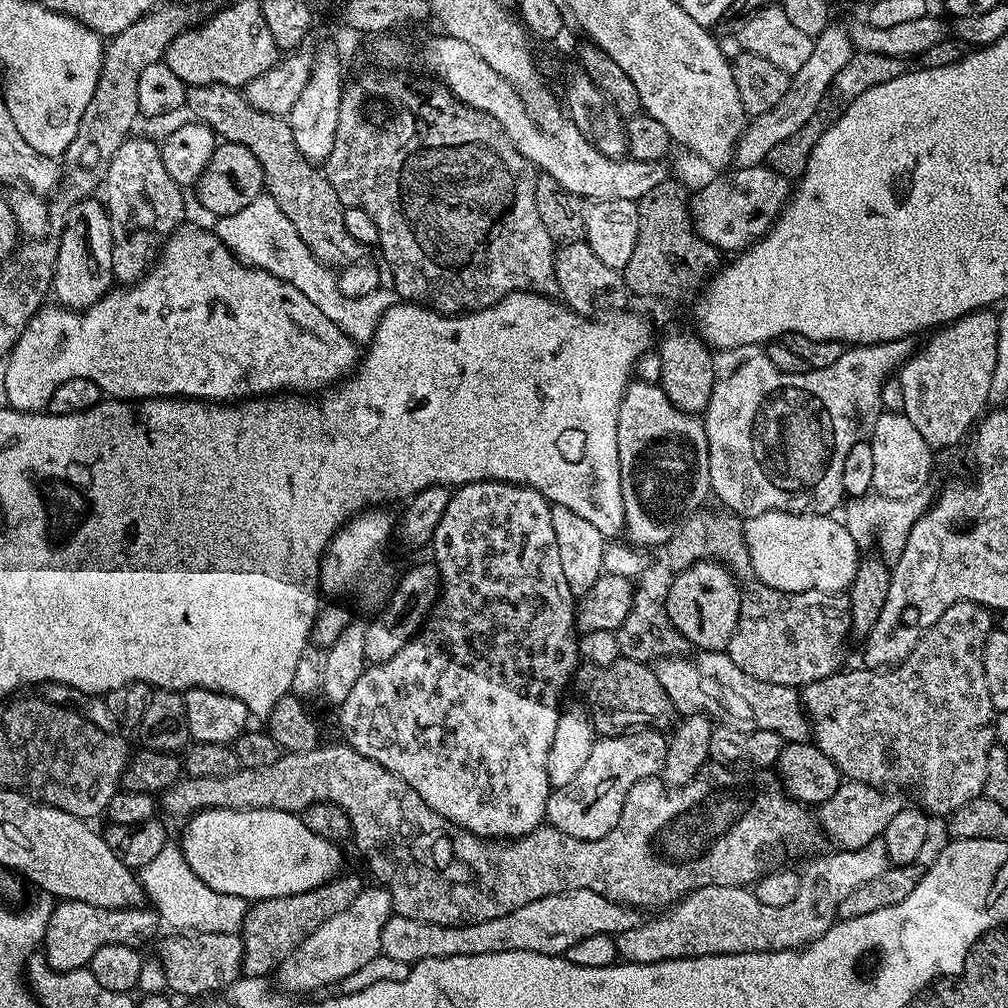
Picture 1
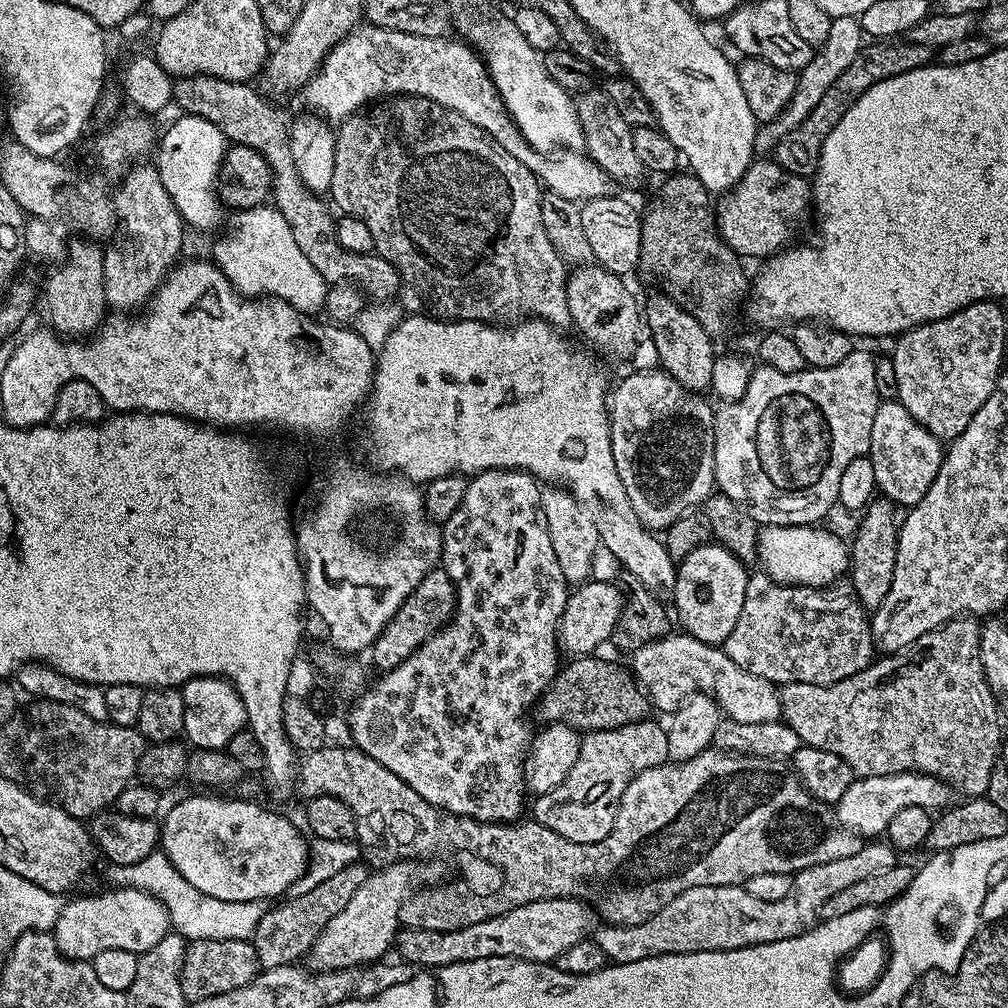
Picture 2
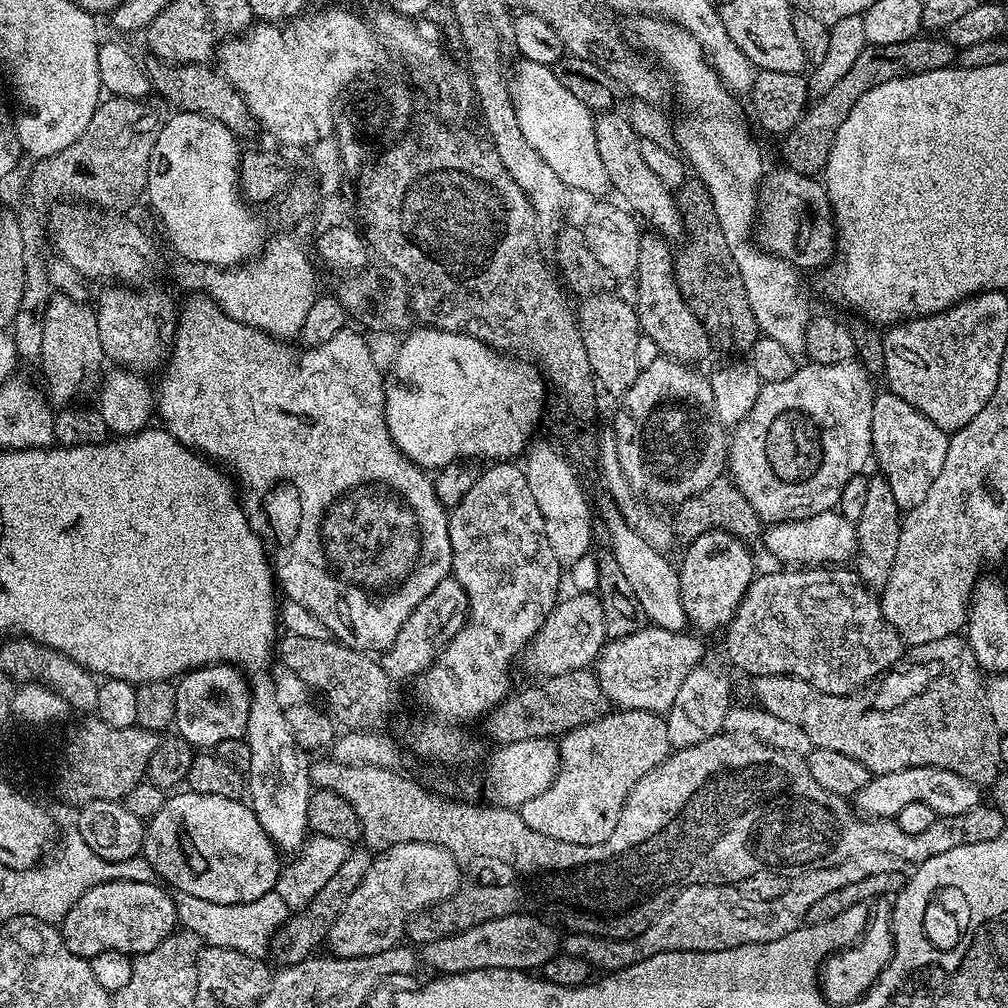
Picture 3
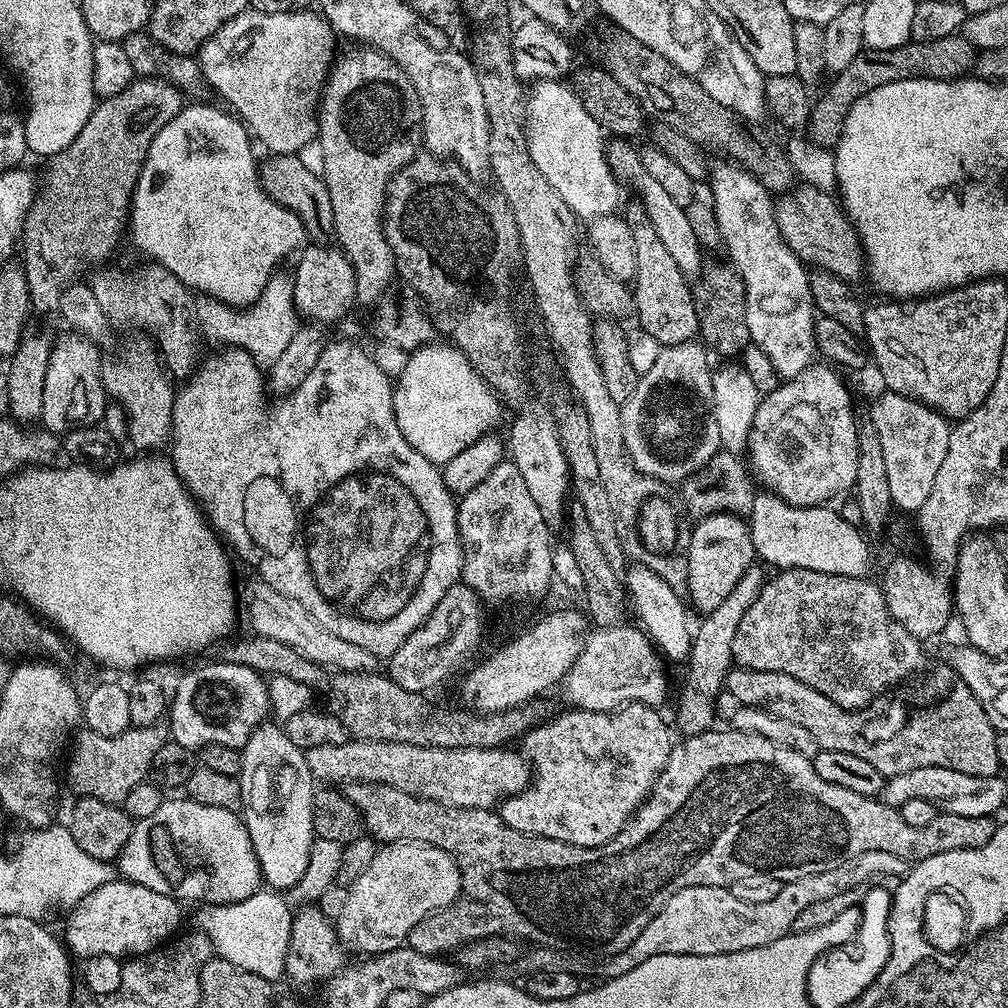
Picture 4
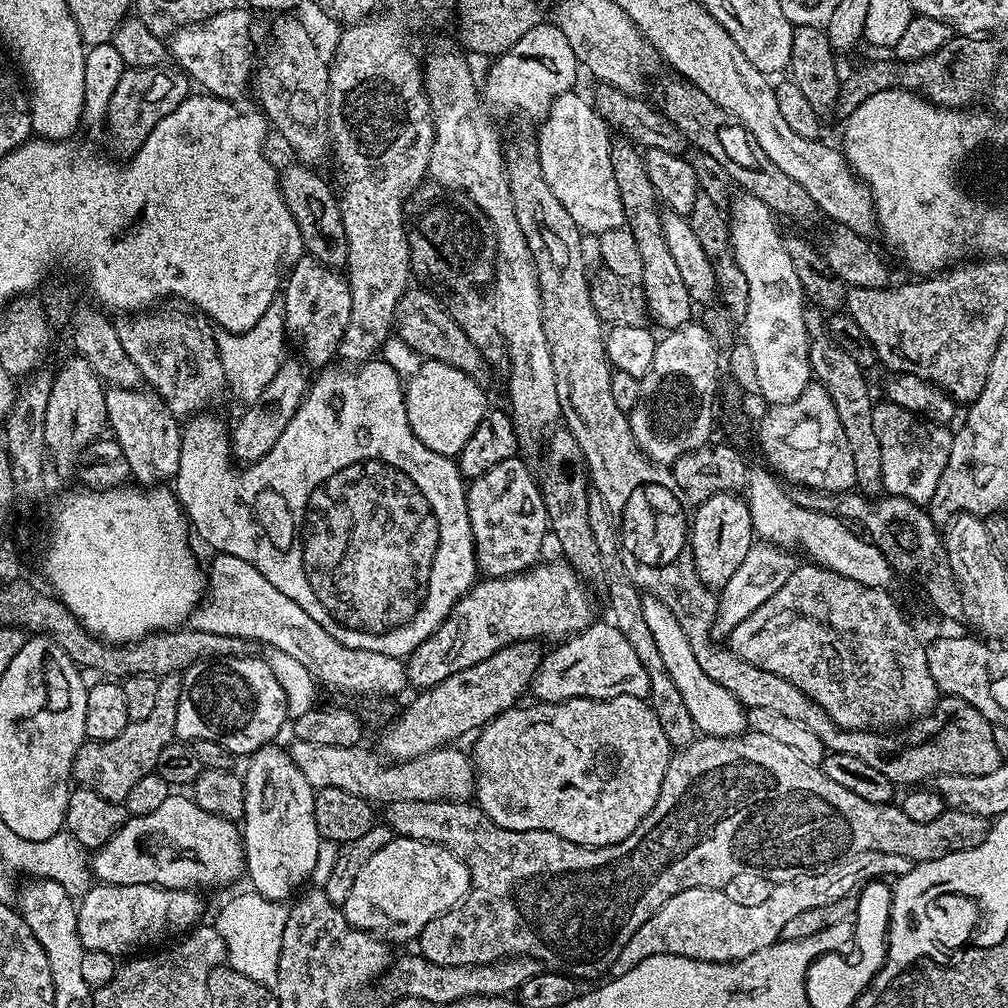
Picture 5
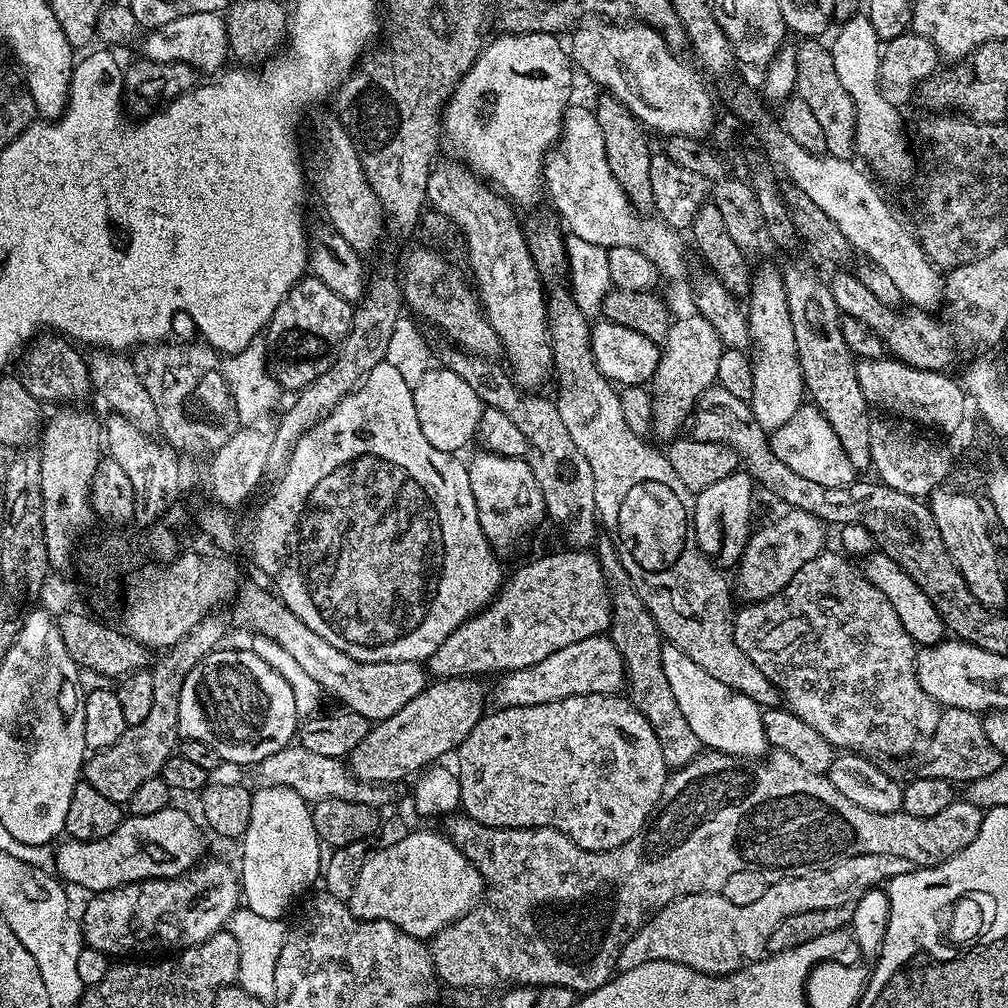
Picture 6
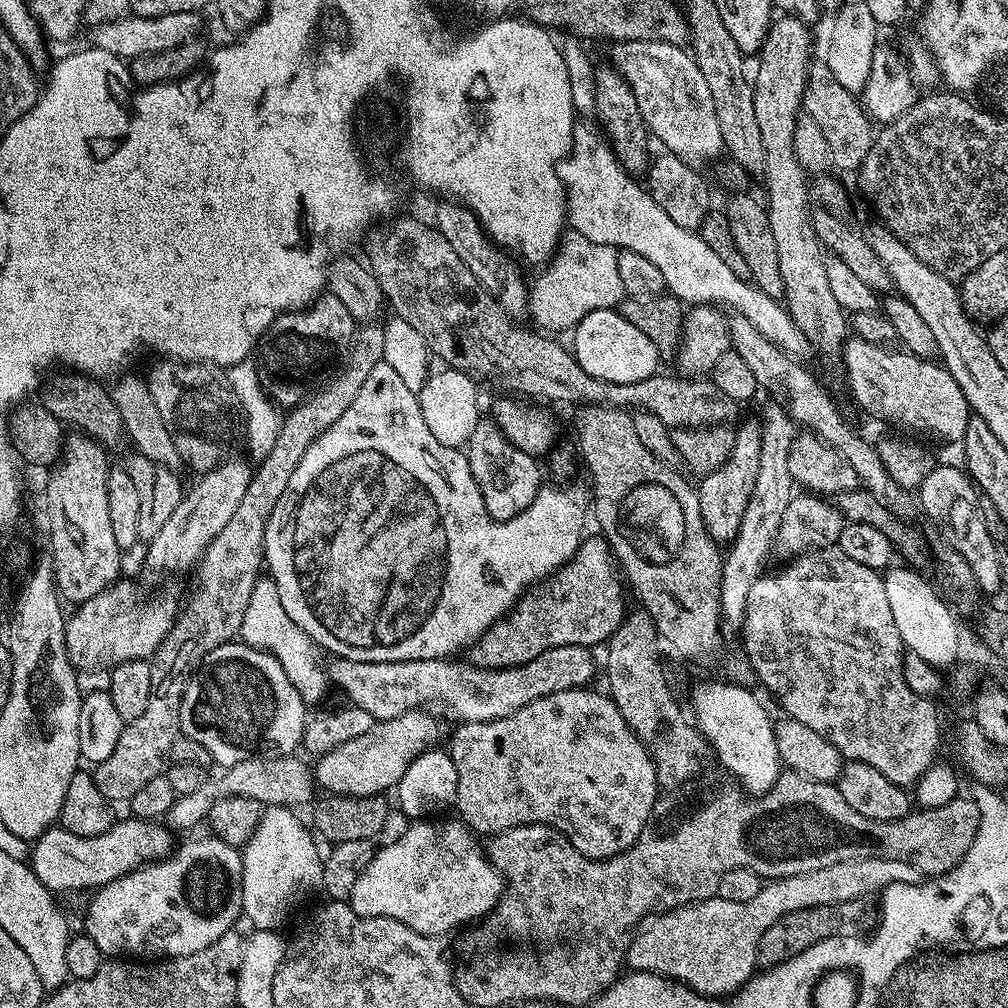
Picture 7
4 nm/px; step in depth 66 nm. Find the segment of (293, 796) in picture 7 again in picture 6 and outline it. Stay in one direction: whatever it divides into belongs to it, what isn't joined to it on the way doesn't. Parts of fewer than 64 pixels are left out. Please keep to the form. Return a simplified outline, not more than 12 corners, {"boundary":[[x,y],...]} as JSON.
{"boundary":[[298,742],[255,765],[260,782],[306,802],[342,798],[380,810],[391,787]]}

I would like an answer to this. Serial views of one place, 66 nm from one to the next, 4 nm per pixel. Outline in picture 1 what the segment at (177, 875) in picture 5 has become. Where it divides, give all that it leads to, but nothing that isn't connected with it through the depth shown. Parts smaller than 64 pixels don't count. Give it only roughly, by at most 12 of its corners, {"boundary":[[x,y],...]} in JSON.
{"boundary":[[207,808],[178,840],[249,902],[335,880],[341,845],[273,808]]}

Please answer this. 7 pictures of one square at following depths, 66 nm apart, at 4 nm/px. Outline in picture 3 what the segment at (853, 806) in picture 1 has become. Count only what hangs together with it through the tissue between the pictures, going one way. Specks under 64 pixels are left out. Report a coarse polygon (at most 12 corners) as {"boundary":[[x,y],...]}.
{"boundary":[[910,766],[873,775],[855,811],[891,820],[910,802],[937,816],[966,814],[981,785],[949,768]]}

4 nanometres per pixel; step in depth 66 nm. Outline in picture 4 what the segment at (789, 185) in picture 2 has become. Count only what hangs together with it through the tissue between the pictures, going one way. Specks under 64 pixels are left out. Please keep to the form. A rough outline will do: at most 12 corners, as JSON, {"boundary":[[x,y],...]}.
{"boundary":[[801,183],[775,201],[804,265],[856,282],[864,247],[847,212]]}

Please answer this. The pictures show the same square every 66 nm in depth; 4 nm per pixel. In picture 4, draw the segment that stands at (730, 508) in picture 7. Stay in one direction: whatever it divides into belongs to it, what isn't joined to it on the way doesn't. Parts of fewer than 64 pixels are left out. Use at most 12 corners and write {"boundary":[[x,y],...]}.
{"boundary":[[703,517],[688,544],[688,596],[713,612],[757,559],[752,529]]}

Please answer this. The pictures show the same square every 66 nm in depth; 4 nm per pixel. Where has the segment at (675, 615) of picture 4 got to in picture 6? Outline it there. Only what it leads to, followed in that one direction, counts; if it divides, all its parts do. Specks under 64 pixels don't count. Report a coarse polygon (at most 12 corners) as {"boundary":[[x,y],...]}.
{"boundary":[[664,642],[662,671],[694,738],[741,758],[769,751],[754,701]]}

